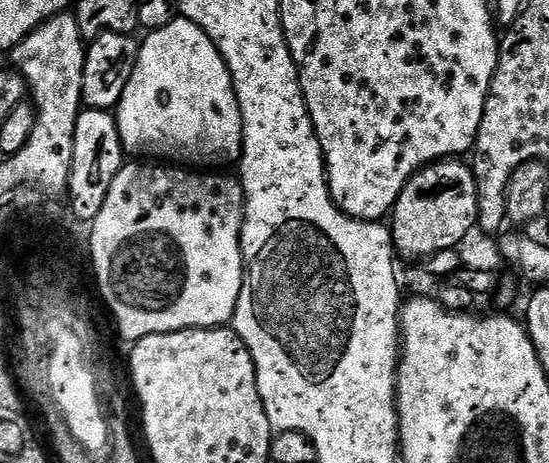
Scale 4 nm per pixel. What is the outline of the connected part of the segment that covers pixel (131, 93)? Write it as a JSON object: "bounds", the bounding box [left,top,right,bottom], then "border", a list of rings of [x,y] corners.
{"bounds":[116,19,242,171],"border":[[[175,19],[164,27],[147,32],[145,36],[146,42],[143,40],[138,46],[138,58],[132,67],[132,75],[128,79],[128,83],[122,92],[122,98],[119,99],[116,106],[118,134],[122,140],[123,150],[129,156],[131,153],[134,156],[131,158],[134,159],[153,159],[158,163],[173,163],[178,167],[197,167],[202,171],[218,171],[226,167],[222,165],[230,165],[233,161],[235,164],[242,155],[242,116],[240,115],[238,100],[234,94],[234,84],[230,78],[230,72],[220,55],[220,51],[210,42],[203,29],[196,27],[196,23],[185,19]]]}

